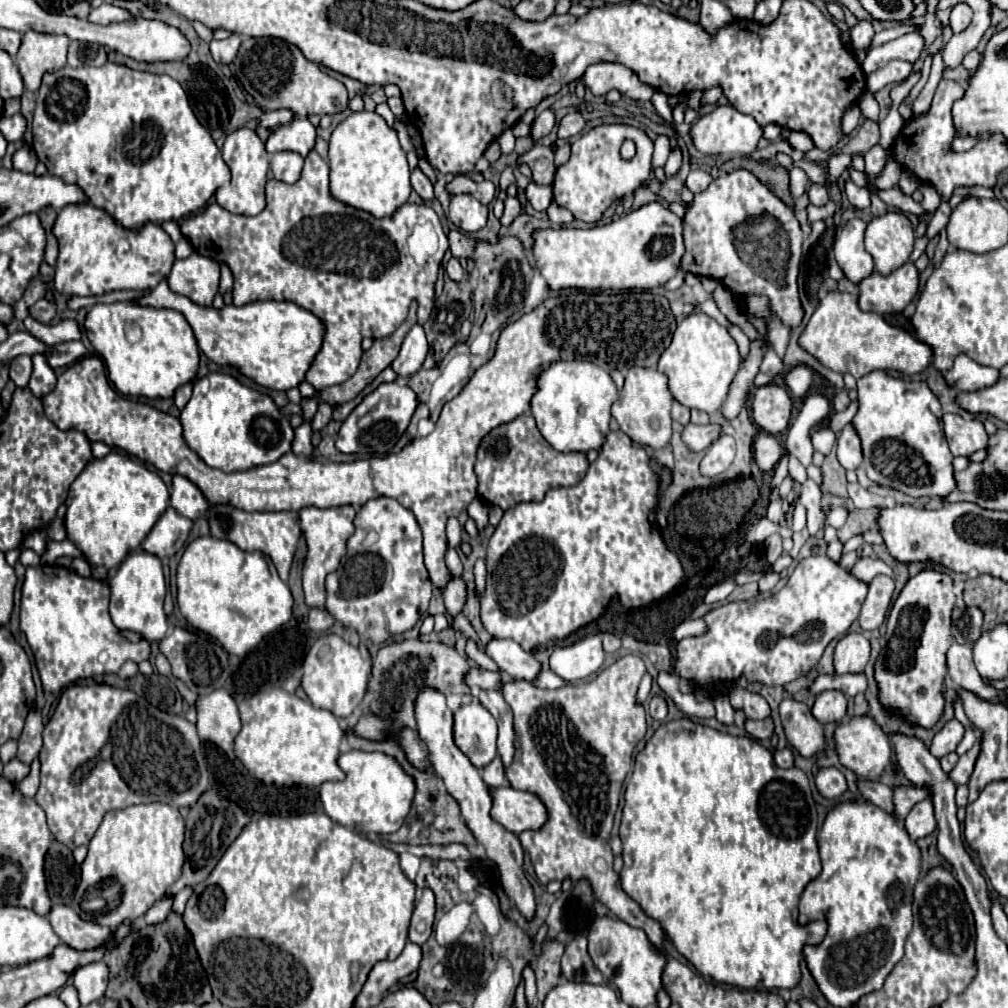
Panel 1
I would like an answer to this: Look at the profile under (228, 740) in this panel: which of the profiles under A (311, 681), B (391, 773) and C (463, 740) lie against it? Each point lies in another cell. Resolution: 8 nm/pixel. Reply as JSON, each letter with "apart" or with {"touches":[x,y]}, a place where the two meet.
{"A":"apart","B":"apart","C":"apart"}

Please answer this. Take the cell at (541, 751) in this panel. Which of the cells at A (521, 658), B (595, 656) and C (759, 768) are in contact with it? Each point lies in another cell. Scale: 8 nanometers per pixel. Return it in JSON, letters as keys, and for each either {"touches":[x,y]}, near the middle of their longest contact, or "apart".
{"A":{"touches":[520,679]},"B":{"touches":[588,678]},"C":{"touches":[640,906]}}

